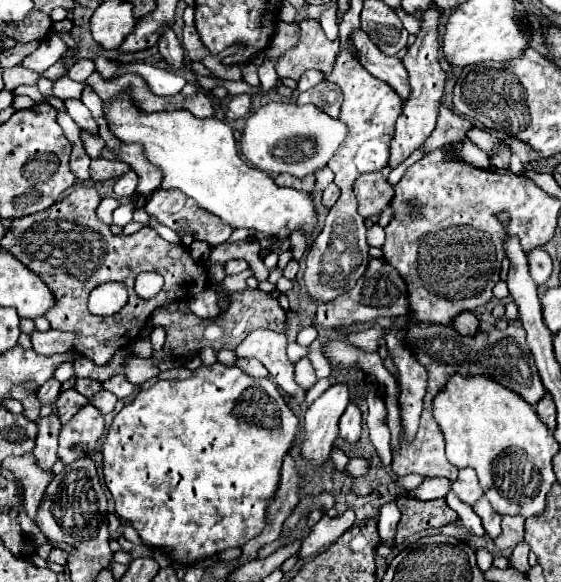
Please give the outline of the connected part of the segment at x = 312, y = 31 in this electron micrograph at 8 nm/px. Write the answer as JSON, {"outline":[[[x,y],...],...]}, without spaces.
{"outline":[[[314,20],[300,22],[300,44],[288,50],[278,62],[276,72],[280,78],[298,80],[306,70],[332,72],[336,62],[338,42],[330,42]]]}

